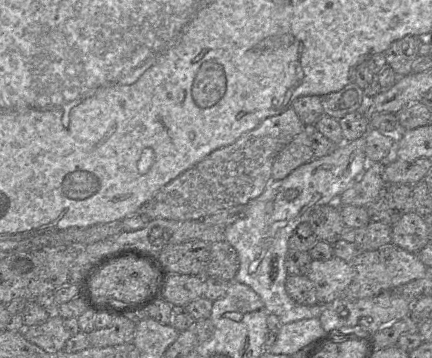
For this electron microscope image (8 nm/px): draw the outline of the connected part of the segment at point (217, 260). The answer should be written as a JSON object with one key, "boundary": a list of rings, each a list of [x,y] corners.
{"boundary":[[[225,240],[210,243],[210,260],[206,276],[234,281],[239,269],[239,257],[235,248]]]}

